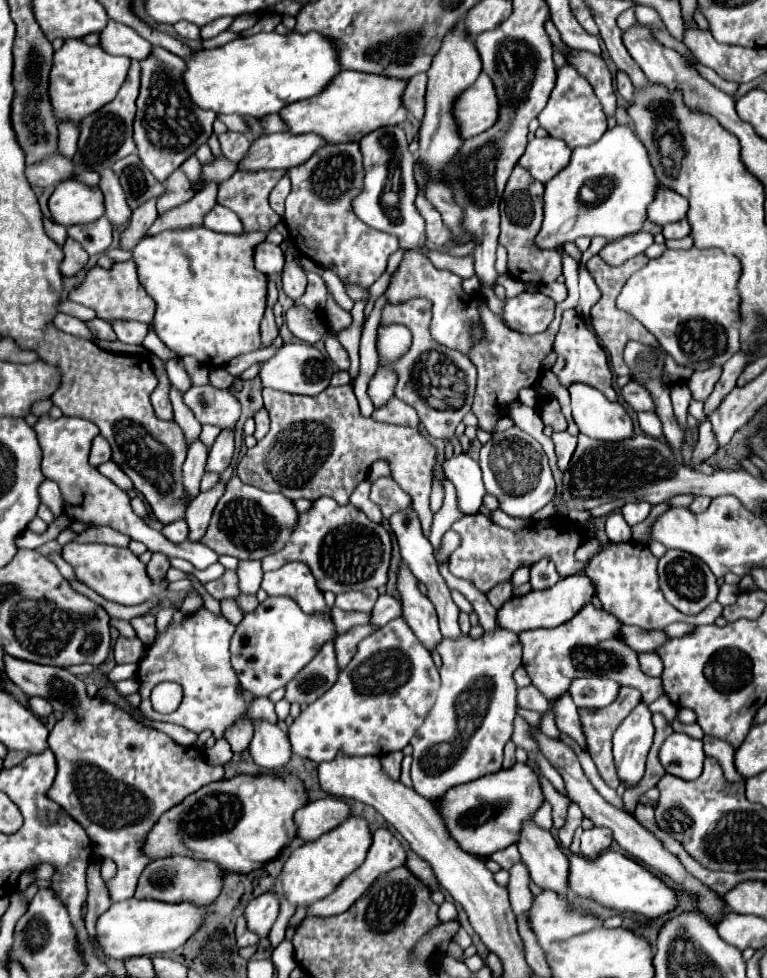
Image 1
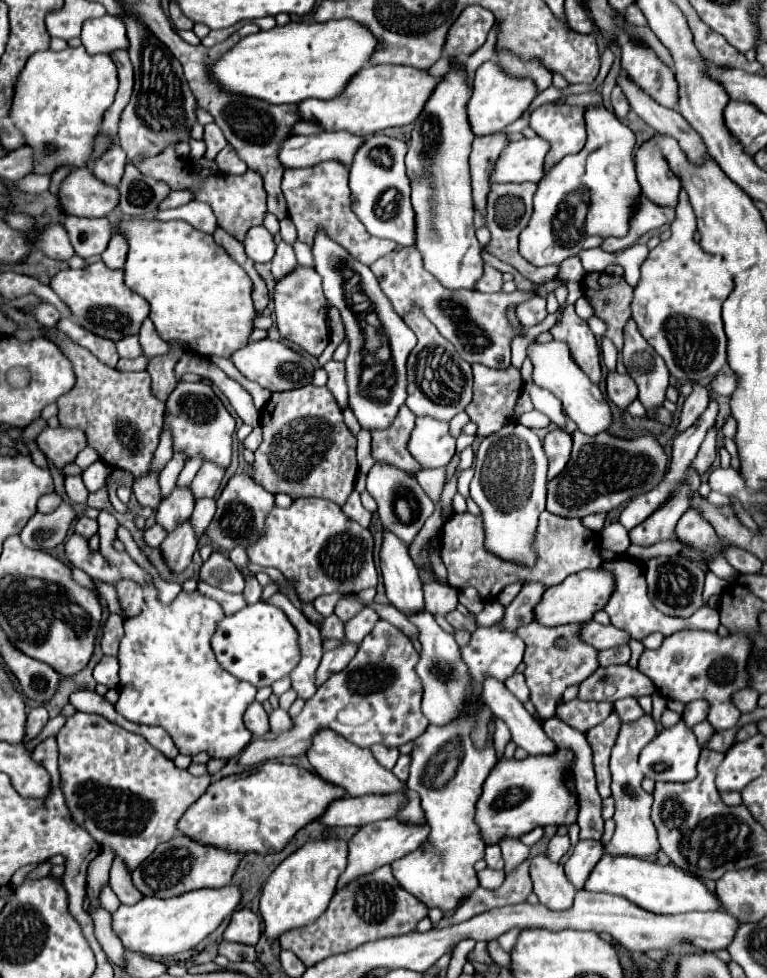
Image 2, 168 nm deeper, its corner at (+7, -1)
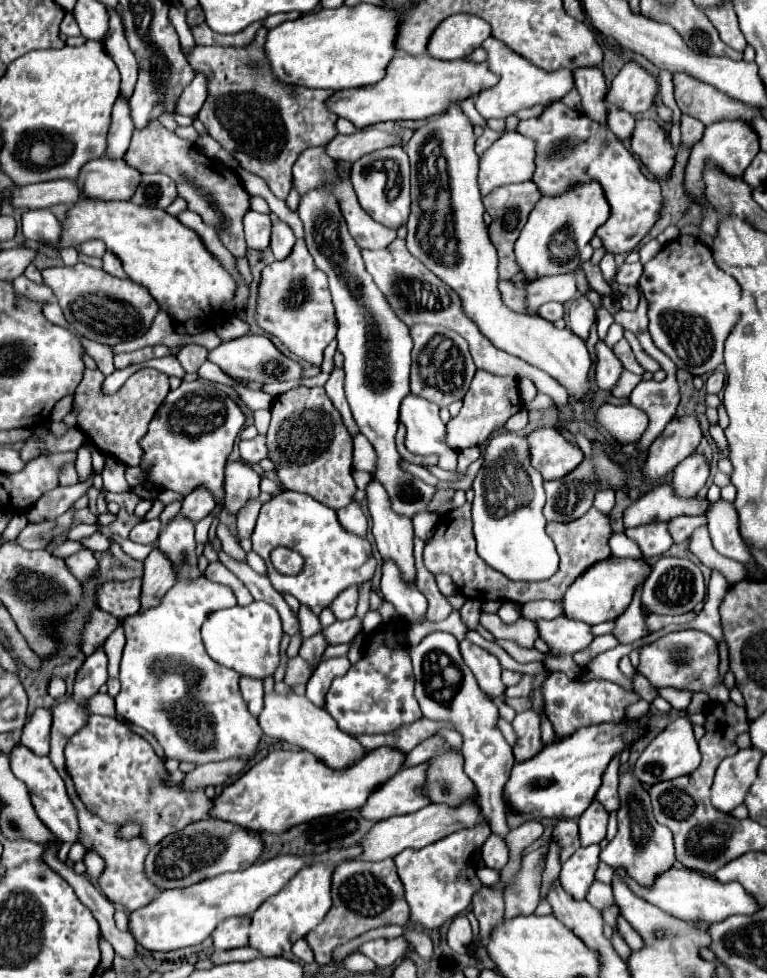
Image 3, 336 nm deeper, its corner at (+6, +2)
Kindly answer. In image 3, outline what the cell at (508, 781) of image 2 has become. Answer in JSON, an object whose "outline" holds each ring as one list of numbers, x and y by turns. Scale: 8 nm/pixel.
{"outline":[[600,724,580,728,568,738,562,738,554,744,546,744,536,756,514,764,510,778,504,786,504,800,508,808,516,814,530,814,534,818,578,818,588,808,590,800,594,800,598,784,602,782,602,772,612,760,612,756,620,754,626,744,632,744,636,738,640,738,642,732,644,730,638,724]]}

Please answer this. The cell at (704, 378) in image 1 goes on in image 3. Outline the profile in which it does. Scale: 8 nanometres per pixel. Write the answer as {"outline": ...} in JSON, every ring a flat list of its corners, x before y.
{"outline":[[684,414,670,420,664,432,652,442,644,466,648,478,664,478,678,462,692,454,702,440,702,430,696,414]]}

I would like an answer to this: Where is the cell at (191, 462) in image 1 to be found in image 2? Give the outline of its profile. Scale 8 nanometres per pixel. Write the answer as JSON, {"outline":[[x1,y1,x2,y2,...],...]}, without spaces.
{"outline":[[175,487,173,493,159,505,155,517,157,517,157,523,165,527,165,531,173,531,181,521,187,521,193,513,193,495,187,489,179,489]]}

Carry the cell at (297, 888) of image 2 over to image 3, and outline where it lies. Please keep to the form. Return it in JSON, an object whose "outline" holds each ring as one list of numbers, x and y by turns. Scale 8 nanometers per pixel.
{"outline":[[310,864,292,876,288,884,266,902,258,906,252,914,250,924,250,946,256,948,262,956,284,956,290,954,290,948,296,940,304,938,310,930,314,930,330,910,330,886,334,864]]}

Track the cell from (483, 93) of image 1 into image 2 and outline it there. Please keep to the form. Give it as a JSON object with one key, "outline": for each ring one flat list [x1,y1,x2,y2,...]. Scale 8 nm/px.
{"outline":[[485,61,475,75,475,87,471,101,467,103,467,113,469,113,469,123,475,135,489,135,495,131,501,131,503,127,511,125,517,121,523,111,531,105,531,101,539,95,533,79,521,79,513,77,507,71,503,71,497,61]]}

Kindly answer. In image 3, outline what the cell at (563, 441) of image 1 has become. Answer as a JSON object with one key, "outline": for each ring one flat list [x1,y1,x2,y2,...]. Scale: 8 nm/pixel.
{"outline":[[540,428,530,436,530,458,544,480,558,480,582,462,582,450,566,440,558,428]]}

